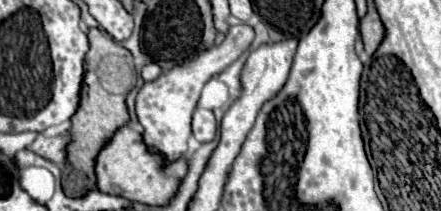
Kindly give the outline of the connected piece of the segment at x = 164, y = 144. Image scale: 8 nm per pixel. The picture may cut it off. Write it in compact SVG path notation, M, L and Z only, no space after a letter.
M235 25L227 31L227 37L221 45L215 45L199 53L195 61L173 67L171 71L165 71L157 81L143 85L143 89L137 95L137 117L145 129L143 141L153 151L161 151L167 157L167 161L175 161L187 153L187 139L191 135L191 115L195 111L203 85L213 75L221 73L227 65L231 65L231 61L235 61L243 51L247 51L251 41L253 29L247 25Z

